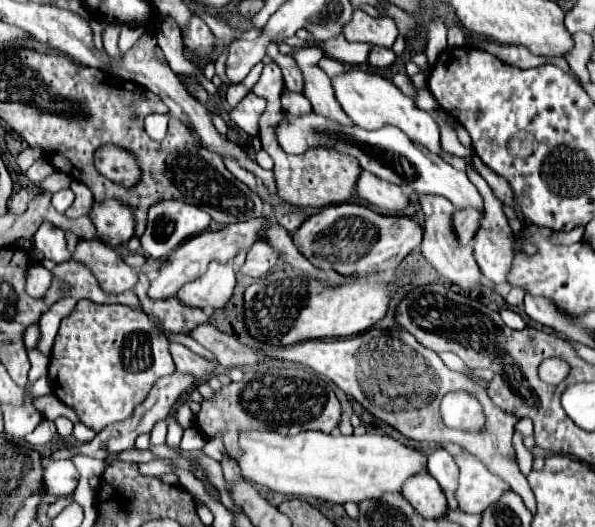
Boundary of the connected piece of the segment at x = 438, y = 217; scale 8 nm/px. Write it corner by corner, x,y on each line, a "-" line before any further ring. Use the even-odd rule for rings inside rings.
423,194
419,196
421,210
425,214
425,236
421,242
421,254
425,260
445,278
459,284
463,290
471,290
479,284
479,266
475,264
475,258
471,256
471,248
461,248
451,232
451,214
455,208
451,208
449,200
443,200
443,196
431,196

